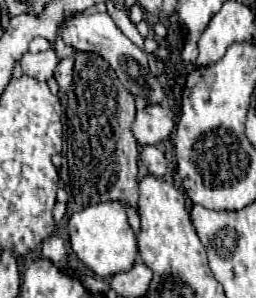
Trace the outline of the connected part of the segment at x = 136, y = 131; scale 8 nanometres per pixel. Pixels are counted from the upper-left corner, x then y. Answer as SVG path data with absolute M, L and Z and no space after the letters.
M155 104L137 112L131 130L135 140L141 146L145 146L145 144L159 144L161 140L165 140L171 134L173 126L175 126L173 112L169 108Z

